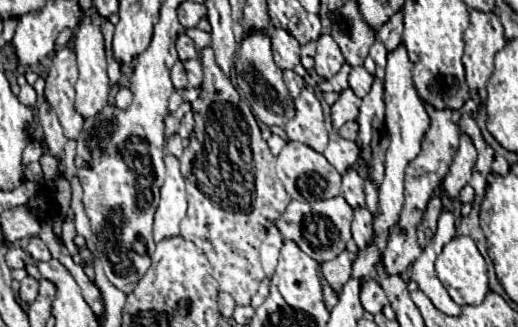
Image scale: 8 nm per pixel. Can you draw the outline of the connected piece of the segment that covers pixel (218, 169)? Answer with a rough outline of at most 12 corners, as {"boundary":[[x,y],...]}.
{"boundary":[[211,48],[181,236],[249,304],[291,198]]}

